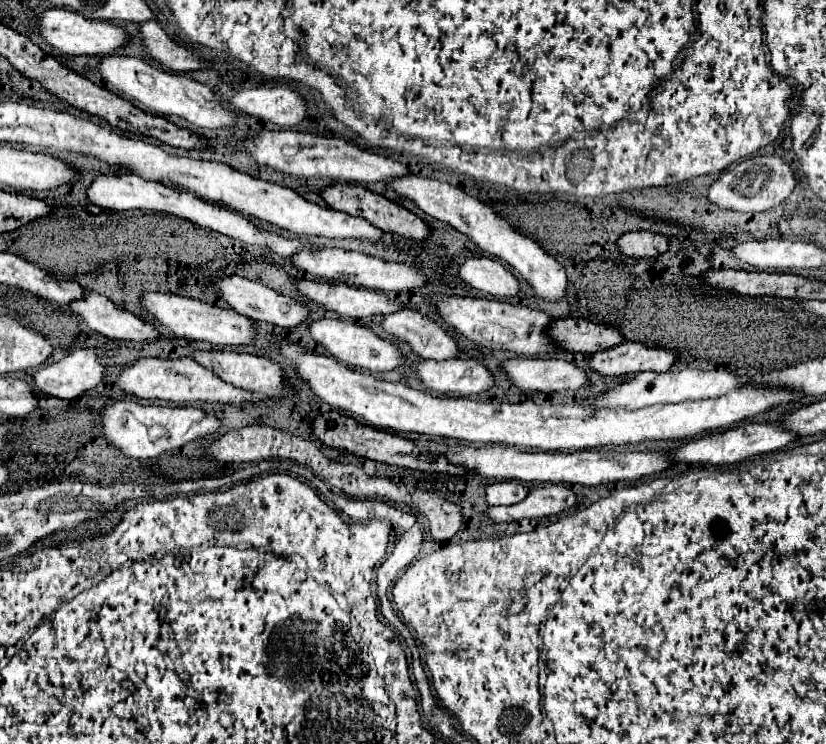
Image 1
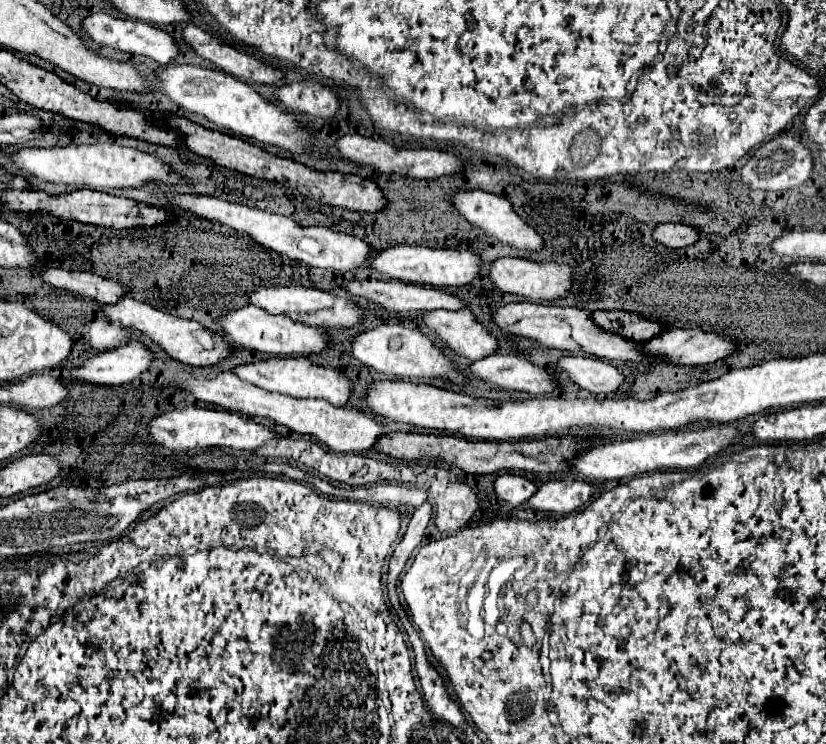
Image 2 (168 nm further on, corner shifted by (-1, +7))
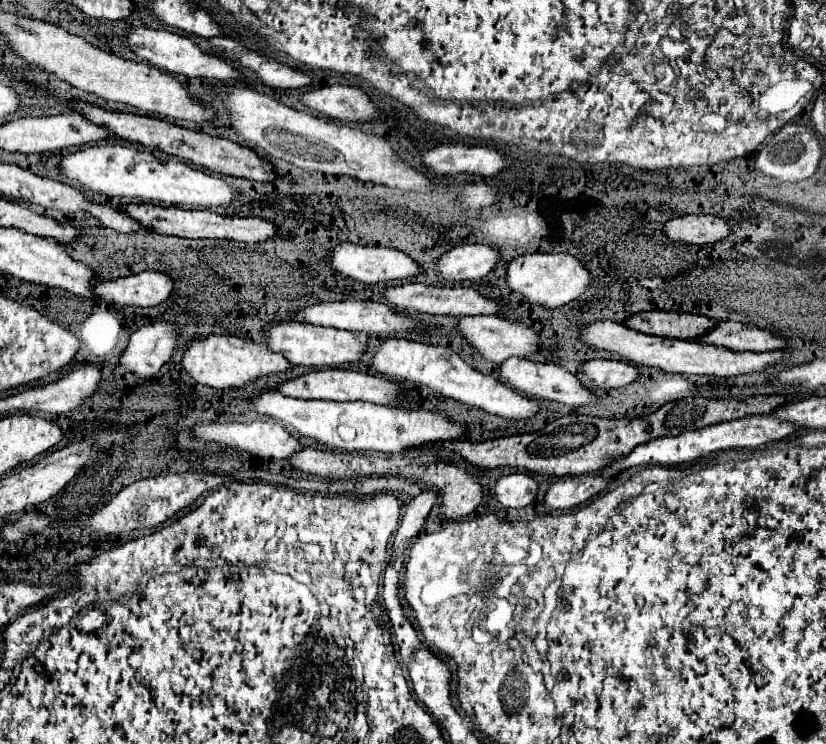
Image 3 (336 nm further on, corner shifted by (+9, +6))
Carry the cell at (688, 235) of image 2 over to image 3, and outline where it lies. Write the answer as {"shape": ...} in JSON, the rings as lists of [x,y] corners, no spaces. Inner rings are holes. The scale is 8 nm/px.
{"shape":[[[683,215],[665,223],[665,233],[681,243],[715,243],[731,233],[731,225],[715,215]]]}

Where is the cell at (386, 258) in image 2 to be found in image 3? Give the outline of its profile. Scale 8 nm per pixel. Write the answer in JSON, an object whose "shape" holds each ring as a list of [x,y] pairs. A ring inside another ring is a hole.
{"shape":[[[471,243],[447,251],[437,261],[437,267],[441,275],[449,281],[471,281],[471,279],[481,279],[489,271],[493,271],[497,261],[499,261],[499,251],[495,247]]]}

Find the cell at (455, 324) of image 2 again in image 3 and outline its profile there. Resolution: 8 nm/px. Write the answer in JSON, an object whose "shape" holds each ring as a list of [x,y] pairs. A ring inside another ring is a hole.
{"shape":[[[477,315],[477,317],[459,317],[459,331],[469,339],[475,351],[479,351],[485,359],[493,361],[495,365],[503,363],[509,357],[529,357],[541,349],[539,333],[523,323],[509,321],[497,315]]]}

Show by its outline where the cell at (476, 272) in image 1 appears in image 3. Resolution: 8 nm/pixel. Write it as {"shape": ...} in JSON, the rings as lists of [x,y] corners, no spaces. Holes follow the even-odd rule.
{"shape":[[[533,253],[533,255],[523,255],[523,257],[513,259],[507,267],[505,281],[511,287],[511,291],[525,295],[531,303],[553,309],[553,307],[561,307],[569,301],[575,301],[579,295],[583,295],[587,291],[587,287],[591,287],[591,273],[573,255]]]}

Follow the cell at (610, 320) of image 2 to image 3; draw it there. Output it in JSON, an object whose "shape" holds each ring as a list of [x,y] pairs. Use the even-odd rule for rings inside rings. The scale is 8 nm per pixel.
{"shape":[[[647,311],[637,313],[625,321],[629,329],[659,335],[659,337],[673,337],[673,339],[697,339],[703,337],[705,331],[711,331],[719,321],[695,315],[695,313],[677,313],[677,311]]]}

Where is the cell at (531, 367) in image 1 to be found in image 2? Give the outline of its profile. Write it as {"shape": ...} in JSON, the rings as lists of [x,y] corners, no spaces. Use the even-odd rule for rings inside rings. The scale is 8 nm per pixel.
{"shape":[[[561,356],[559,368],[583,390],[593,394],[601,392],[615,392],[621,382],[623,374],[607,360],[597,358],[581,358],[581,356]]]}

